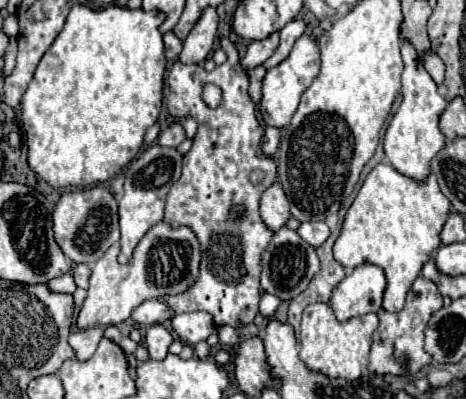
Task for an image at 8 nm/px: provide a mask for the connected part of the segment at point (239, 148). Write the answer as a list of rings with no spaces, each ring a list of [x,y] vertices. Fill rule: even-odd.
[[[222,39],[220,45],[228,55],[228,61],[218,65],[214,71],[206,71],[202,65],[184,65],[176,61],[168,75],[170,115],[176,119],[194,117],[198,123],[198,133],[192,149],[184,155],[182,177],[172,185],[166,197],[164,219],[172,225],[192,227],[200,241],[202,261],[198,281],[186,293],[164,297],[164,303],[174,313],[208,311],[212,313],[216,325],[234,325],[238,319],[246,325],[258,313],[258,303],[262,297],[258,281],[260,255],[272,239],[272,231],[264,227],[264,221],[260,219],[258,199],[260,193],[278,177],[278,173],[274,161],[260,151],[264,129],[256,119],[256,105],[248,97],[248,75],[240,65],[238,51],[228,39]],[[206,83],[214,83],[222,89],[222,103],[216,109],[210,109],[202,99],[202,89]],[[252,171],[264,173],[264,179],[258,185],[250,181]],[[234,203],[246,207],[246,213],[240,219],[228,217]]]

